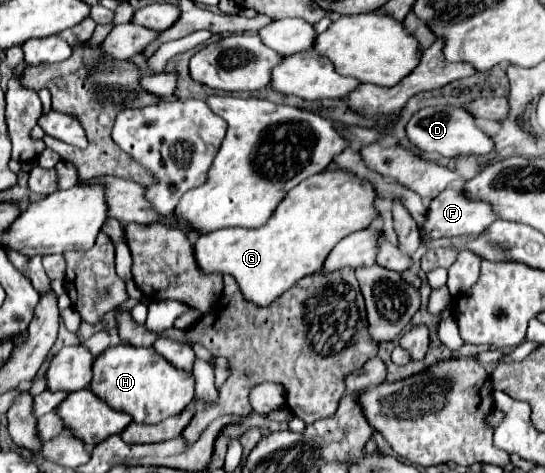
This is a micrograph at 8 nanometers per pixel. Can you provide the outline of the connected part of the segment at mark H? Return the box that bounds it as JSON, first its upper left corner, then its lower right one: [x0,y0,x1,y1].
[90,344,194,424]

